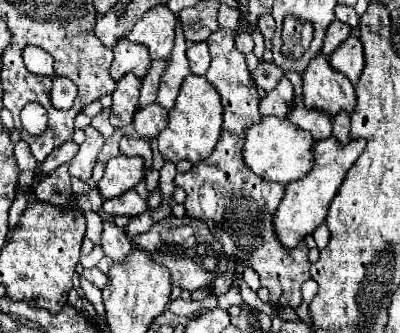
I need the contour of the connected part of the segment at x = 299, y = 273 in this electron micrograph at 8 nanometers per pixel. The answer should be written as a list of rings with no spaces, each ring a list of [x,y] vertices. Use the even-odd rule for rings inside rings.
[[[219,28],[215,34],[211,34],[211,38],[207,40],[209,44],[209,52],[211,52],[211,66],[205,74],[205,78],[215,86],[215,90],[221,96],[221,104],[223,104],[223,128],[221,128],[221,138],[215,144],[213,152],[201,160],[195,162],[193,168],[185,174],[177,174],[175,176],[175,184],[181,186],[187,194],[185,198],[185,208],[187,208],[187,216],[191,218],[199,218],[203,220],[209,230],[213,232],[213,236],[223,244],[223,250],[229,258],[235,258],[239,264],[247,262],[255,268],[255,272],[261,278],[261,286],[265,286],[271,294],[271,304],[277,308],[299,308],[299,304],[303,302],[301,298],[301,284],[309,278],[309,248],[305,246],[305,242],[301,242],[295,250],[283,250],[283,246],[279,246],[279,242],[275,242],[275,234],[273,230],[269,230],[269,214],[275,214],[281,198],[283,198],[283,184],[275,184],[275,182],[263,182],[263,178],[251,174],[251,170],[247,170],[247,166],[243,166],[243,158],[241,158],[241,146],[243,146],[243,130],[251,124],[251,122],[259,122],[259,94],[257,94],[257,86],[251,80],[251,72],[247,70],[245,64],[245,56],[235,48],[233,42],[233,30],[225,30]]]

